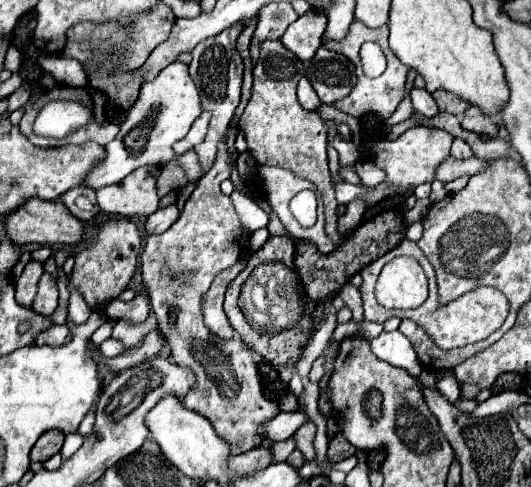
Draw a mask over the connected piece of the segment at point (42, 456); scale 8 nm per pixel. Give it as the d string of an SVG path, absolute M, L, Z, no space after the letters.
M44 433L44 435L36 441L36 445L32 447L32 451L30 451L30 461L32 461L32 463L36 463L36 461L44 463L46 459L50 459L52 455L56 455L56 453L60 451L62 443L64 443L64 435L62 435L62 433Z

